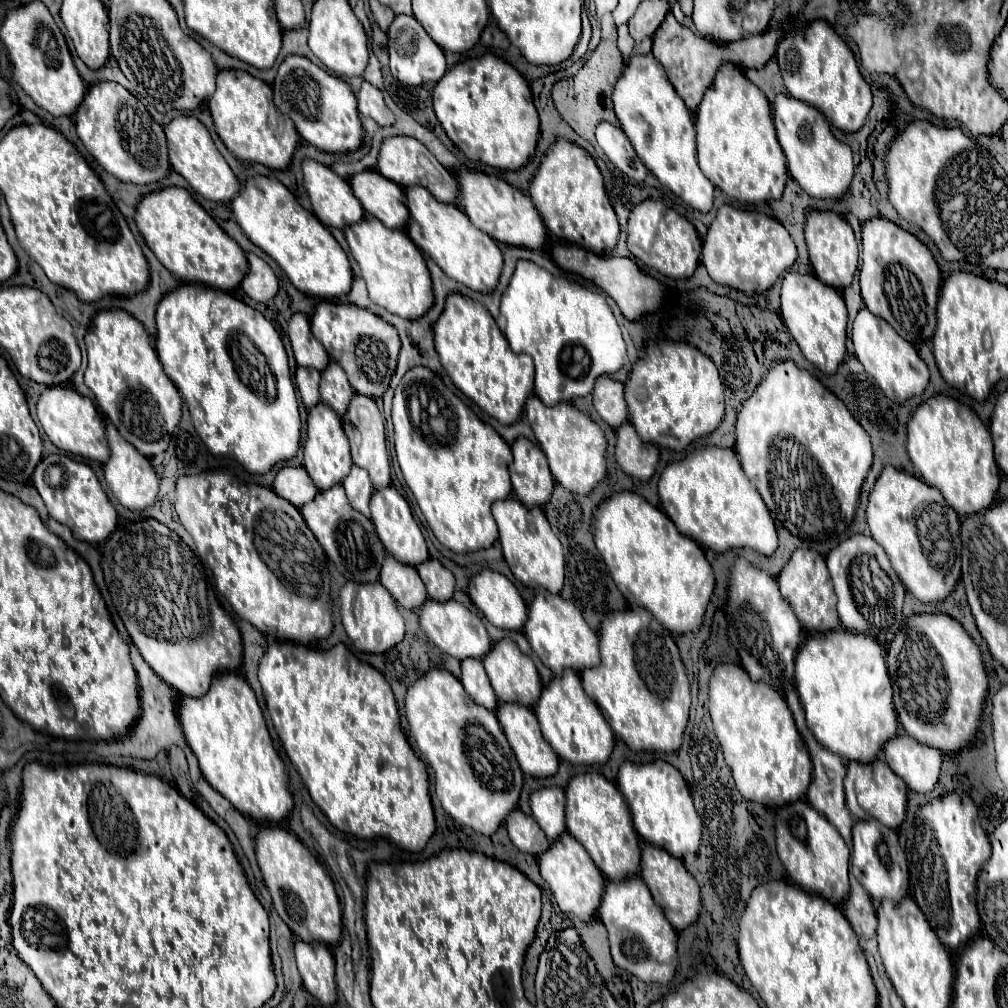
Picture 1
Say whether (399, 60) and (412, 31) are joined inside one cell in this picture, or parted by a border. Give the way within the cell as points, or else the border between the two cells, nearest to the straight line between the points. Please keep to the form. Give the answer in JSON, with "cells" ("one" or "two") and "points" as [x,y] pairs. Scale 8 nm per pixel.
{"cells":"one","points":[[392,52]]}

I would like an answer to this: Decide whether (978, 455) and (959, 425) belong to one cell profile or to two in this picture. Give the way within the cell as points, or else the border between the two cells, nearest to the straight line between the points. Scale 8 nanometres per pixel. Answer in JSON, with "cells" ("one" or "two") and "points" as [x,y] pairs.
{"cells":"one","points":[[968,455]]}

